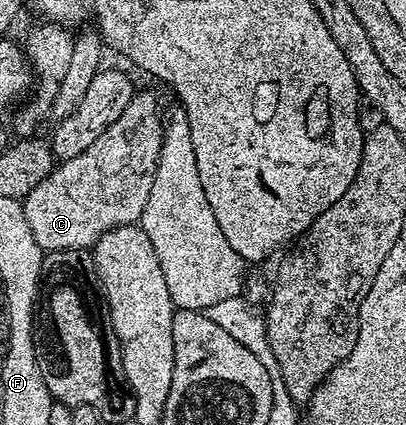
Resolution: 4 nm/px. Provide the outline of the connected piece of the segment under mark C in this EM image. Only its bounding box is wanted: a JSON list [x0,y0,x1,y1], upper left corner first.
[22,93,164,252]

